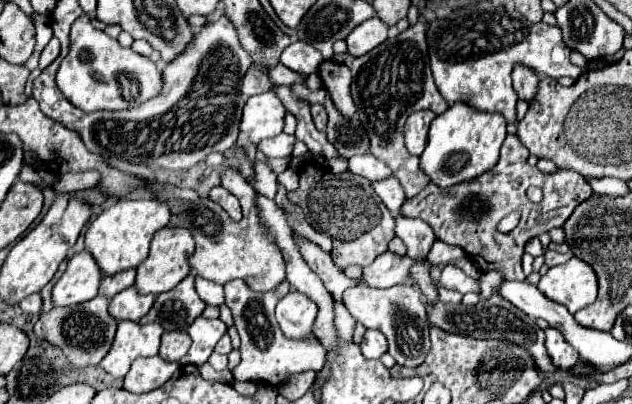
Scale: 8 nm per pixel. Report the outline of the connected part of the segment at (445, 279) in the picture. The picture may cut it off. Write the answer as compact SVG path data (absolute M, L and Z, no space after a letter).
M446 265L444 267L444 271L440 275L440 285L446 287L446 289L460 291L460 293L468 293L468 291L478 293L478 281L468 277L462 269L458 269L454 265Z

